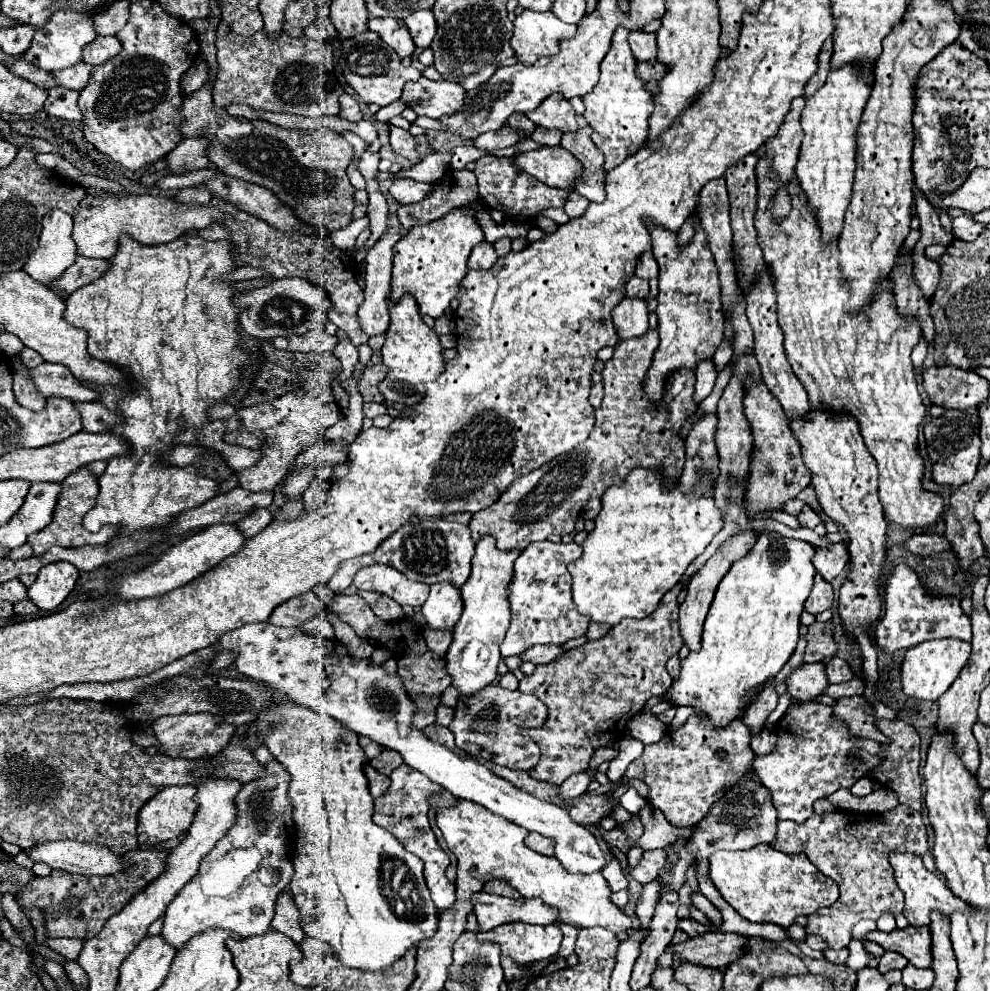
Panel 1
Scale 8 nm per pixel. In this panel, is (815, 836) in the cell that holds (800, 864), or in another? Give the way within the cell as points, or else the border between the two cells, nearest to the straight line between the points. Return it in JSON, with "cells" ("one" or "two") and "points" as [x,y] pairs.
{"cells":"two","points":[[771,844],[774,849],[782,851],[782,853],[803,853],[806,857],[810,858],[810,861],[826,877],[830,877],[830,879],[836,882]]}

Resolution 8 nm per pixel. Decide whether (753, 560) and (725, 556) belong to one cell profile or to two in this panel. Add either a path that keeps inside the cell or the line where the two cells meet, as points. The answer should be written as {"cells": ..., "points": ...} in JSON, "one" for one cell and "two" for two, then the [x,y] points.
{"cells":"two","points":[[703,633],[703,626],[720,581],[726,576],[730,567],[752,549],[761,534]]}

